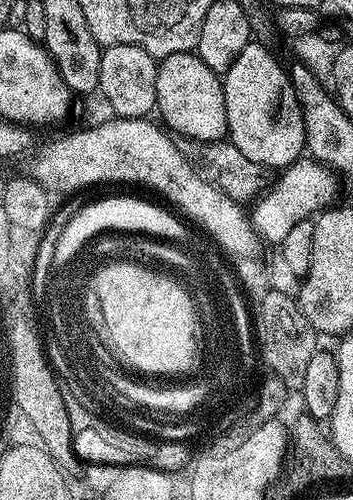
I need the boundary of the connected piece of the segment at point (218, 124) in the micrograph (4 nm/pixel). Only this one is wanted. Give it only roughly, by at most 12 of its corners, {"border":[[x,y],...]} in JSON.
{"border":[[195,52],[157,64],[156,109],[173,134],[228,137],[221,74]]}

